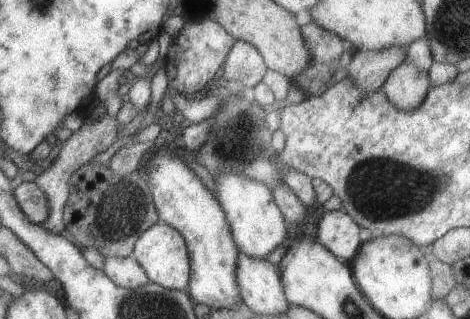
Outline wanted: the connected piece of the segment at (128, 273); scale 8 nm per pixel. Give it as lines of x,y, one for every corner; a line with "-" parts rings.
103,257
102,271
117,286
131,289
149,283
145,271
129,257

